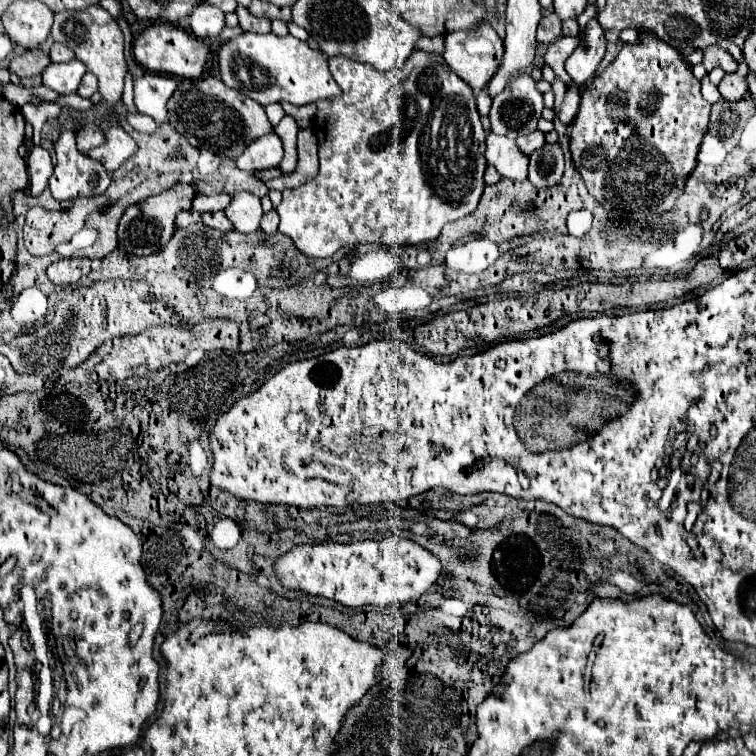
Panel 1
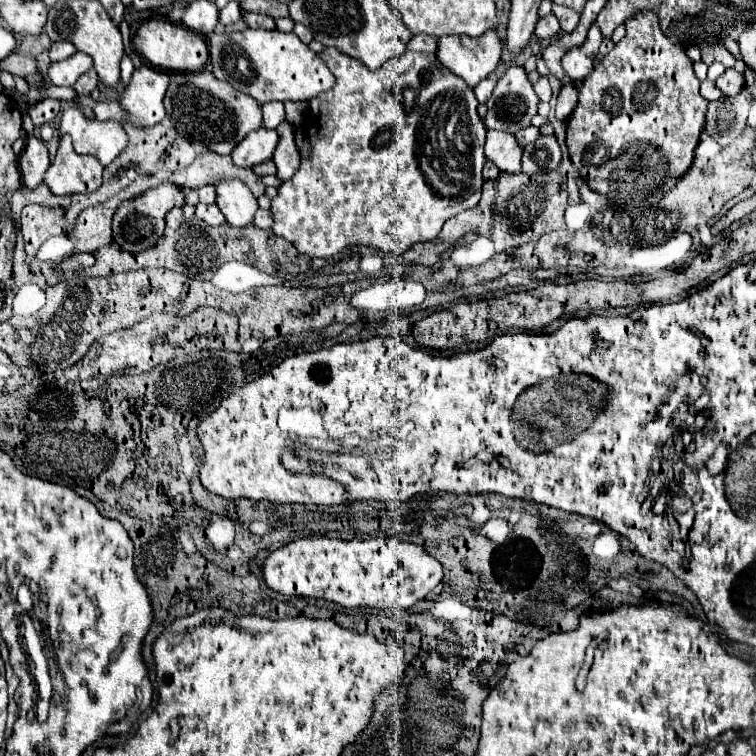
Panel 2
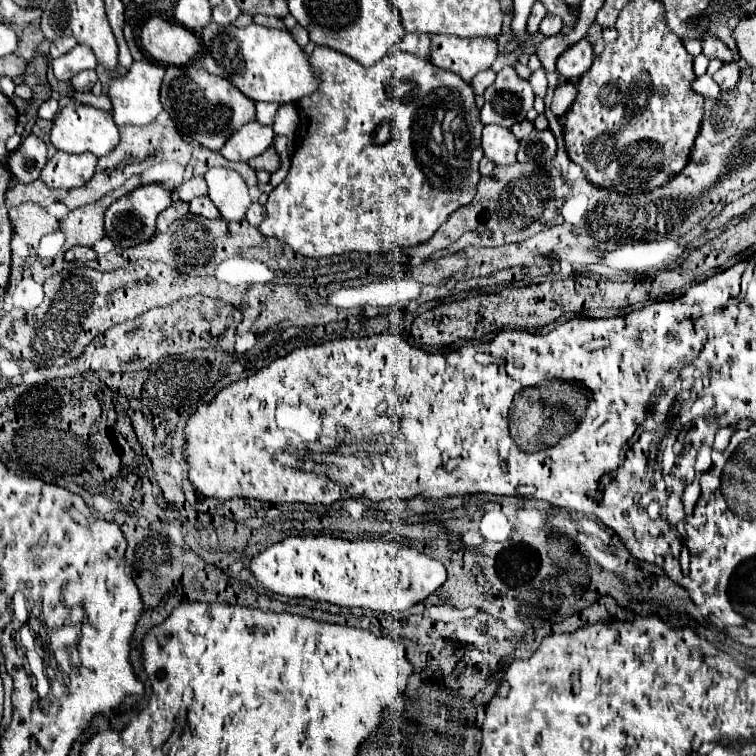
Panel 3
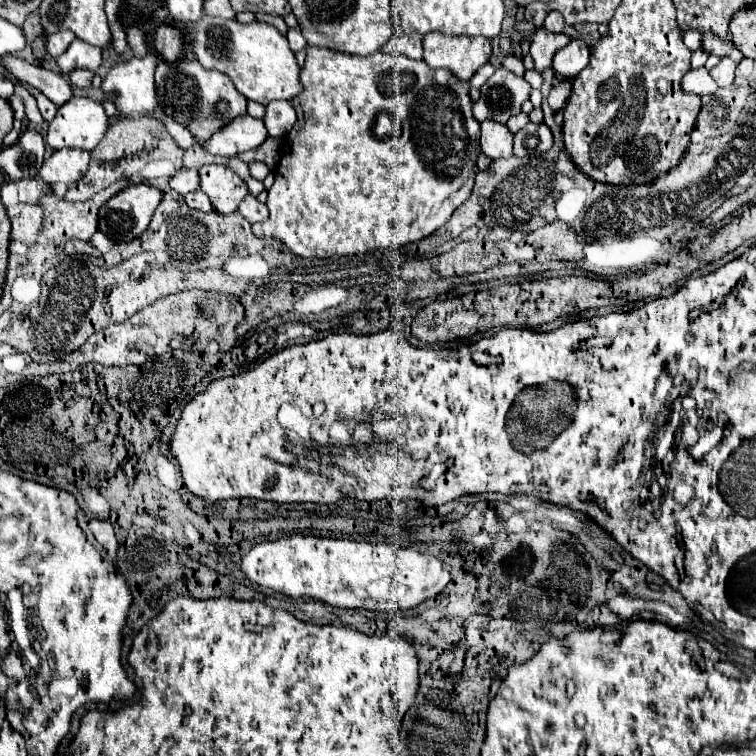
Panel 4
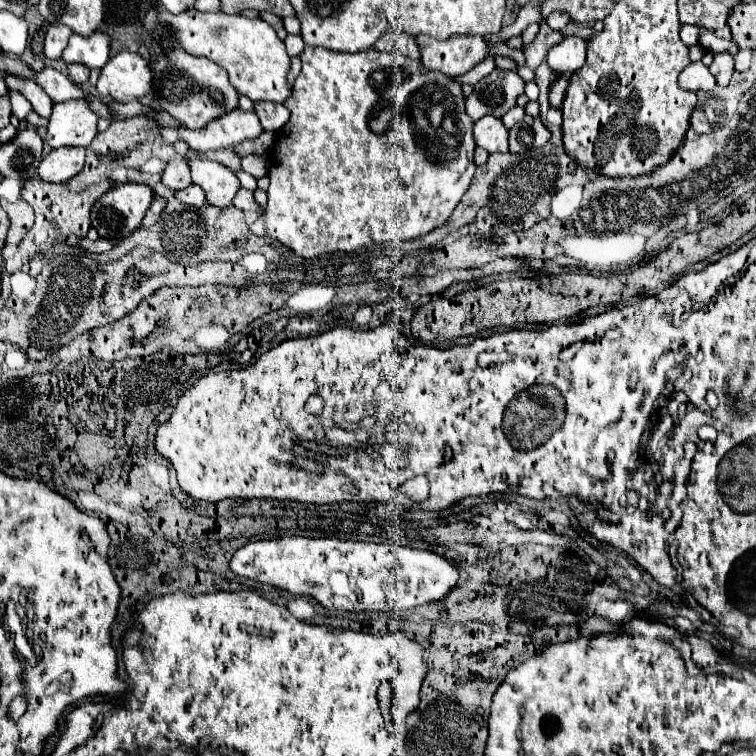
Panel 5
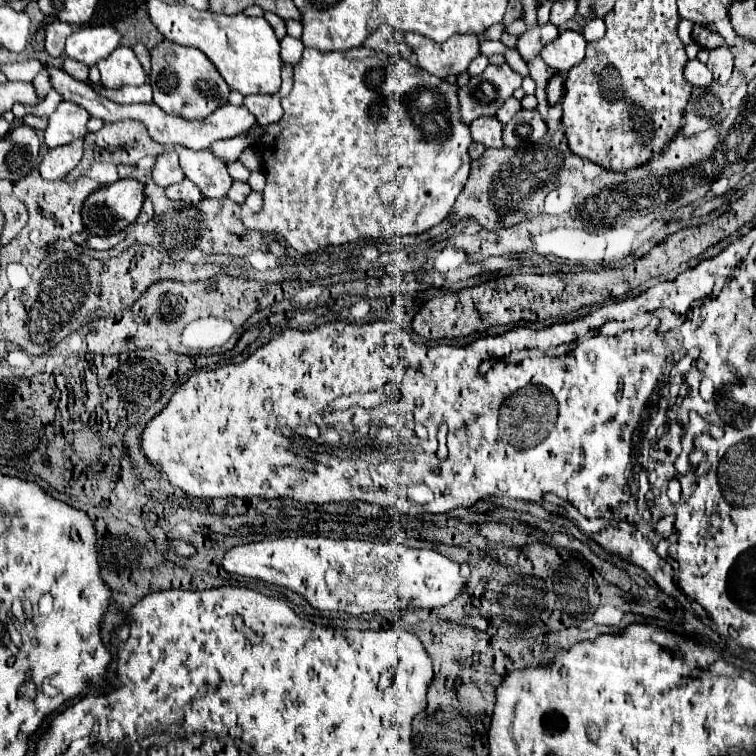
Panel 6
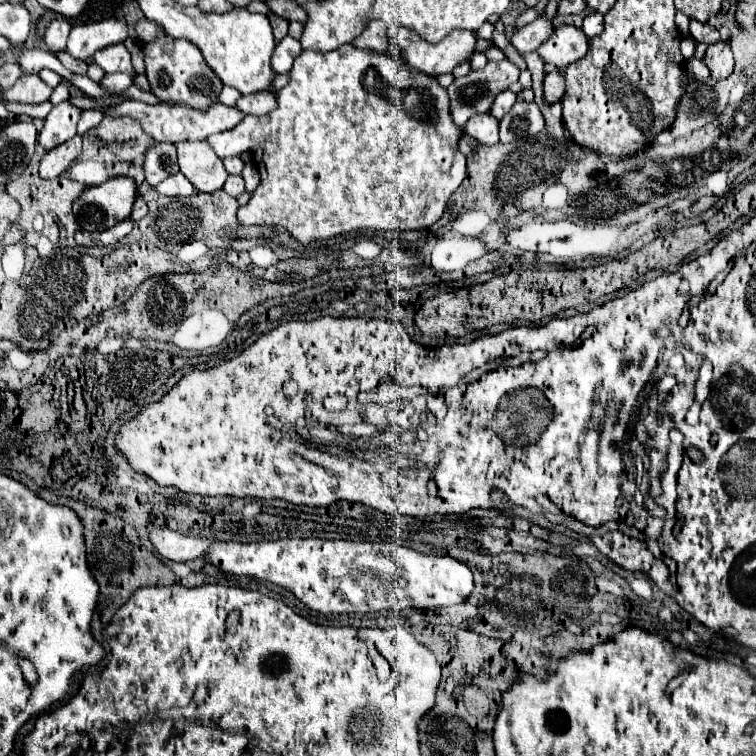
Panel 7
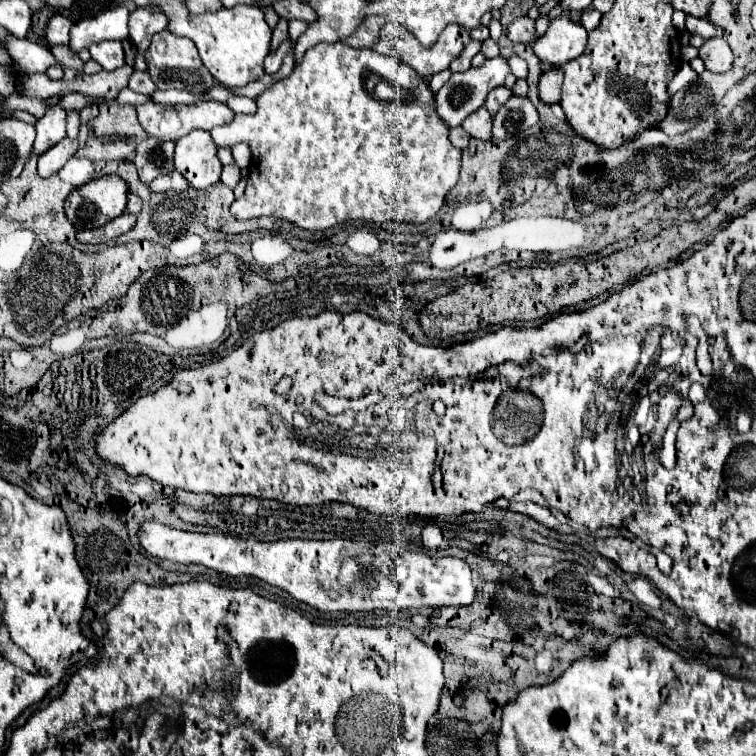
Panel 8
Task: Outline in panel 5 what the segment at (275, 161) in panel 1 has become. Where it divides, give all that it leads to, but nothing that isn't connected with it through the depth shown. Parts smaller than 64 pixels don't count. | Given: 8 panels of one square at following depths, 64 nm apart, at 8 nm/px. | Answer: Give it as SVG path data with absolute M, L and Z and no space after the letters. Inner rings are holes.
M240 108L220 116L218 120L212 120L204 130L172 130L162 126L158 126L158 130L166 142L174 144L176 140L184 140L196 152L230 150L246 140L256 140L264 132L258 116L254 112L244 112Z

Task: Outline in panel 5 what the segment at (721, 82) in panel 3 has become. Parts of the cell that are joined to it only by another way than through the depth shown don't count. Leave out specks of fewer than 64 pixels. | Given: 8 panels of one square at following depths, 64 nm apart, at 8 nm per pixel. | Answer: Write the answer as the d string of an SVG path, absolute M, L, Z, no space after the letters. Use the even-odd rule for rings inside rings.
M716 54L712 66L710 66L712 76L716 78L718 86L728 86L732 74L734 74L734 58L730 54Z

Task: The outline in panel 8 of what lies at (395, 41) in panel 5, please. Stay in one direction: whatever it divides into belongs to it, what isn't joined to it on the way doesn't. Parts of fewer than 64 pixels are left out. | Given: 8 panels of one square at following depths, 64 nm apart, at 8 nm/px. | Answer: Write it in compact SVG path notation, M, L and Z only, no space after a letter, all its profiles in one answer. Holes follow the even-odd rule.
M368 16L362 26L344 40L344 44L352 46L352 48L372 48L376 44L376 40L380 38L380 30L384 26L384 18L382 16Z

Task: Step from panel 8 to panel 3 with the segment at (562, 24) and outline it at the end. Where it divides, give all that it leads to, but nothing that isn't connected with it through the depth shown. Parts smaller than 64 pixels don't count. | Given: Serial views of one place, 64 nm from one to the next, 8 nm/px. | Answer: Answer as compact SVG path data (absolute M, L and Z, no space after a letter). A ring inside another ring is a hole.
M582 38L580 42L576 42L574 46L570 46L560 58L558 58L558 72L568 78L568 80L578 80L590 66L594 60L594 50L592 44Z

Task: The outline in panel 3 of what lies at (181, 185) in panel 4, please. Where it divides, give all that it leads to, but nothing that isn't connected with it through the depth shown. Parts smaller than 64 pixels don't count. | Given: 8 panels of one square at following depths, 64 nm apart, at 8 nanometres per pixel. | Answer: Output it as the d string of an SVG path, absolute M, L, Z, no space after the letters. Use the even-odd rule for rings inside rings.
M192 178L192 180L184 182L176 190L176 194L182 202L192 202L196 196L208 196L208 186L204 184L204 178Z

